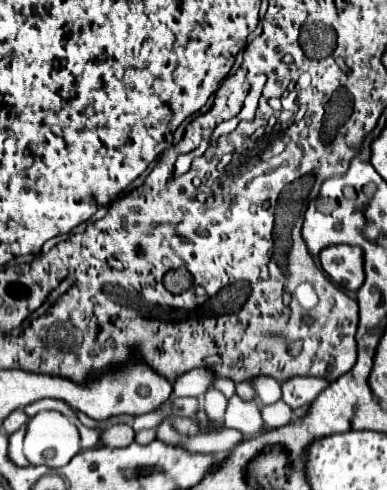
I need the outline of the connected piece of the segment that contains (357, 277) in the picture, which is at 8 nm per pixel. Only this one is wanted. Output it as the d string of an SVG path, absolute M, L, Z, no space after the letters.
M332 245L320 251L320 265L334 283L348 291L358 291L364 283L362 251L352 245Z

